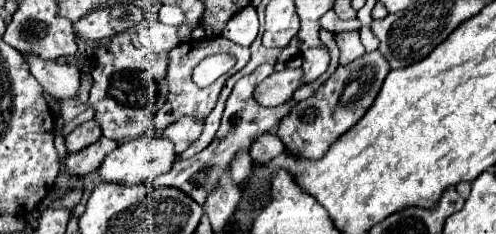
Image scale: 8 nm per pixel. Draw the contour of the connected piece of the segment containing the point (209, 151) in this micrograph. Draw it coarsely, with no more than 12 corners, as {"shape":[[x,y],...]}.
{"shape":[[264,63],[234,84],[214,140],[148,186],[174,186],[204,204],[238,152],[292,110],[264,108]]}

